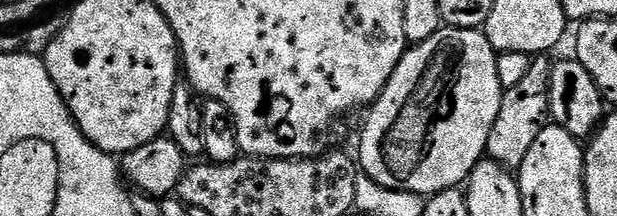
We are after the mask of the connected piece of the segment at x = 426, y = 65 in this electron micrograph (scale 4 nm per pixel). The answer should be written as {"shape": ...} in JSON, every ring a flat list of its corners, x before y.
{"shape":[[440,28,439,32,434,33,429,39,412,44,408,48,401,63,397,63,397,71,393,71,389,83,383,88,375,104,366,110,367,122,363,125,363,134,359,137,359,153,357,152,357,164,360,170,367,173,369,179,373,179,373,183,377,183,381,187,389,187,393,191,409,191,424,199,446,189,462,186,470,177,475,164,484,160,489,131,493,131,493,122,497,120,497,111,501,111,501,99,504,92,501,87,501,79,497,79,497,54,487,36,478,29]]}

